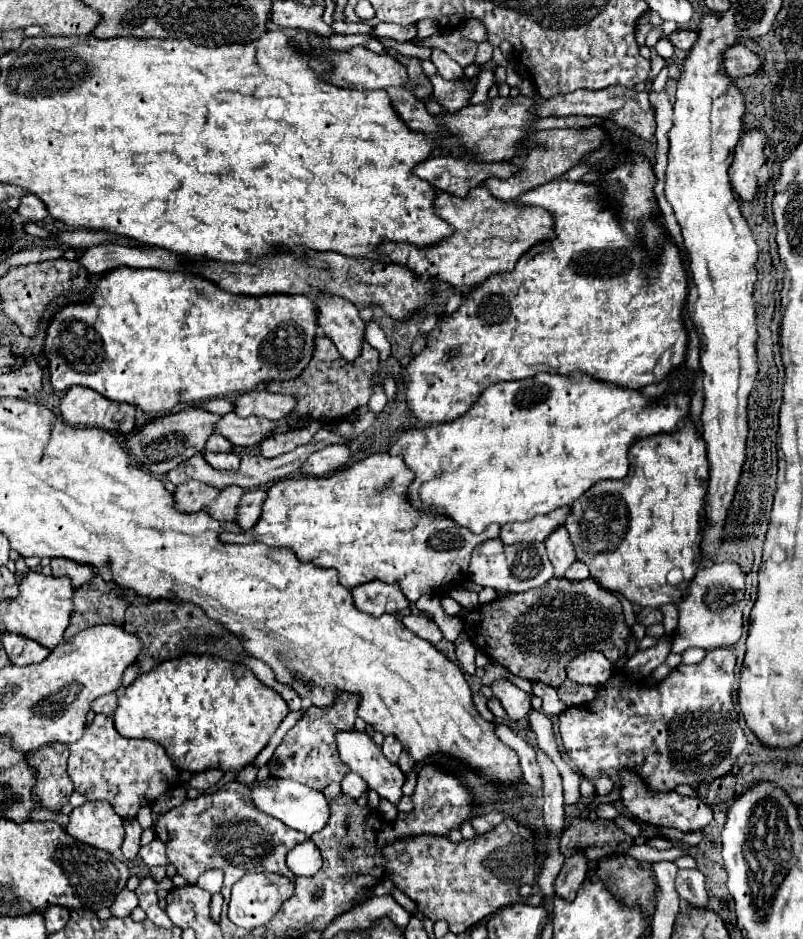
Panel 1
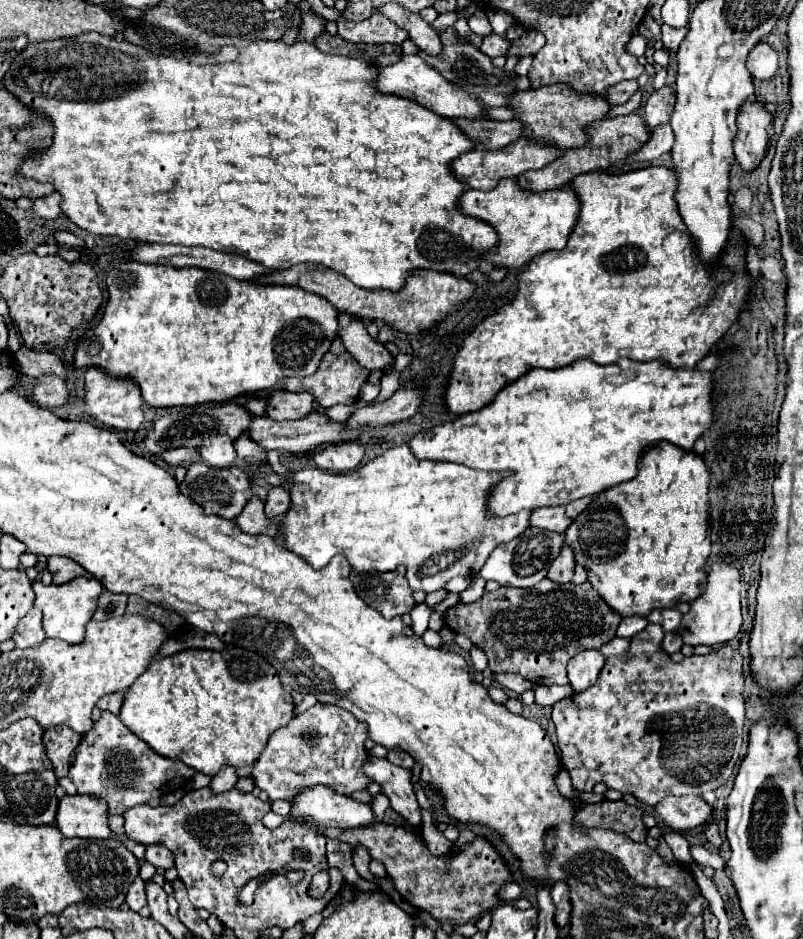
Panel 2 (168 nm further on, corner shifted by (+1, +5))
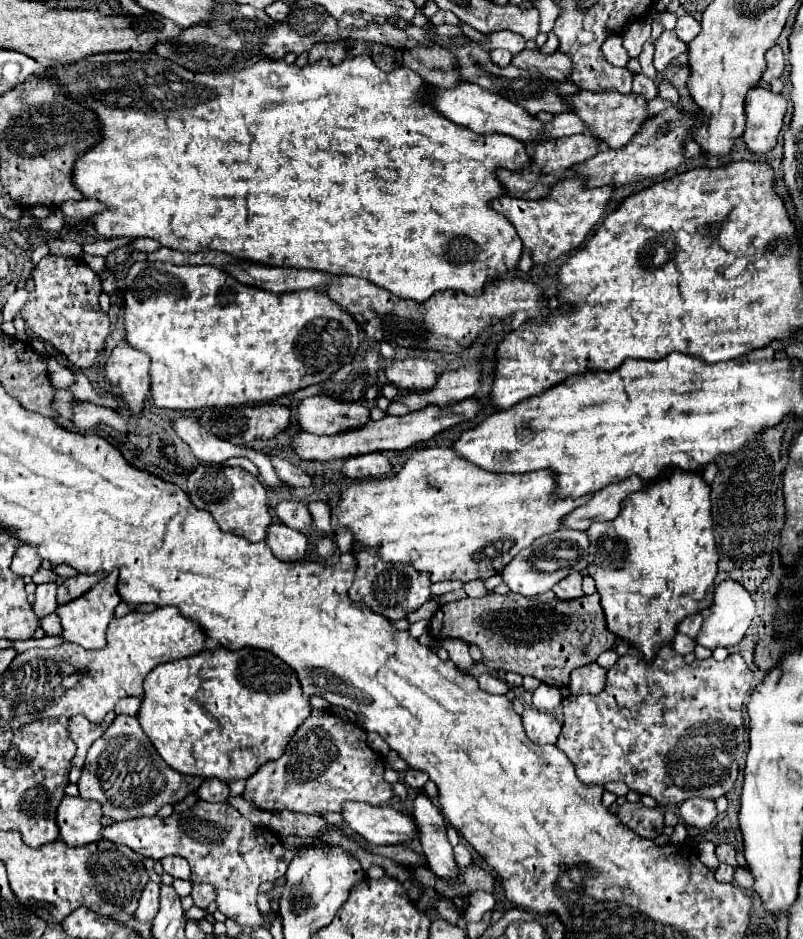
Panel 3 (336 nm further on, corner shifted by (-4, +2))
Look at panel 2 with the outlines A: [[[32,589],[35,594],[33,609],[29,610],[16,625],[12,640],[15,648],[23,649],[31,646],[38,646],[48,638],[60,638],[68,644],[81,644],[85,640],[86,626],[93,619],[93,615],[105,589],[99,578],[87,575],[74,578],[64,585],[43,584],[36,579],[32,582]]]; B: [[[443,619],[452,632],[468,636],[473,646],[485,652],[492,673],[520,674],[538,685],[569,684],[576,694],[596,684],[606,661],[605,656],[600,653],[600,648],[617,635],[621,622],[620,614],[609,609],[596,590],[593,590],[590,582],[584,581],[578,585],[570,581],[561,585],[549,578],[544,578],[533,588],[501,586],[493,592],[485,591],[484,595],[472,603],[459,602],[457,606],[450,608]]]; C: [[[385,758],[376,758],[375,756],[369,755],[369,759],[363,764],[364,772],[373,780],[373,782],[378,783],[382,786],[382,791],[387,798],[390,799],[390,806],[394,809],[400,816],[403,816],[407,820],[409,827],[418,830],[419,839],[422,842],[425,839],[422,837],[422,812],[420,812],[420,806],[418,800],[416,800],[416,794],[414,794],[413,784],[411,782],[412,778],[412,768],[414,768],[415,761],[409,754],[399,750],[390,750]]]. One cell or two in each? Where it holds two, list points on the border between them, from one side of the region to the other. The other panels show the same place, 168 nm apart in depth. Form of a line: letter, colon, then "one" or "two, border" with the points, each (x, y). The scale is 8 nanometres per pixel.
A: two, border (33, 607), (35, 606), (42, 613), (42, 629), (47, 636)
B: two, border (599, 651), (586, 649), (578, 652), (566, 664), (566, 676), (569, 683)
C: two, border (385, 756), (394, 764), (409, 770)

